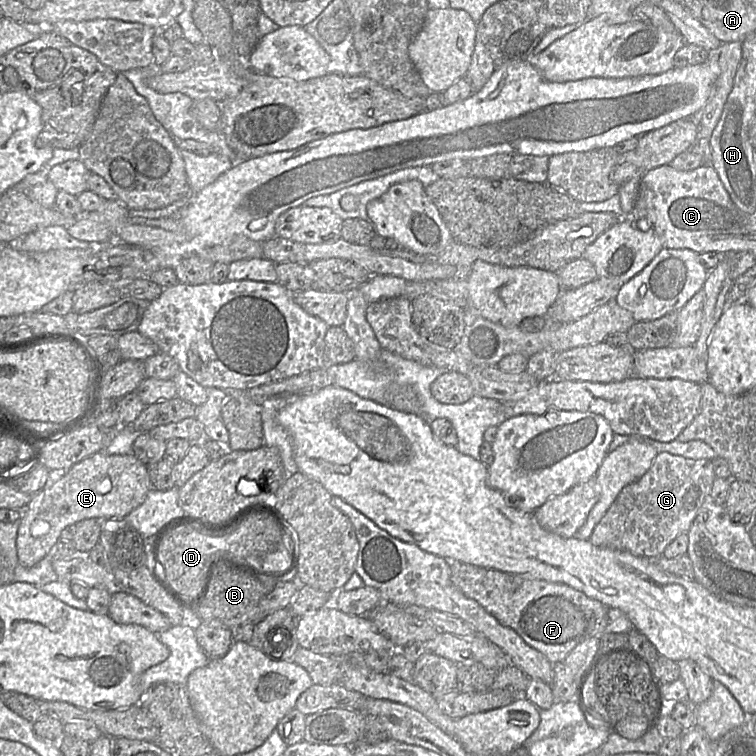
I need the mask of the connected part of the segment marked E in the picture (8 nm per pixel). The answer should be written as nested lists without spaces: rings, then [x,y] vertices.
[[[97,452],[73,465],[66,472],[52,472],[54,479],[42,491],[32,495],[30,503],[22,512],[21,524],[16,538],[18,563],[23,567],[33,567],[39,563],[59,541],[60,534],[69,525],[85,519],[124,519],[139,507],[152,488],[148,468],[133,454],[108,455]]]

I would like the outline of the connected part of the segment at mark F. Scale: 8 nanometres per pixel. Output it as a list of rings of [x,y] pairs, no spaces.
[[[450,561],[451,581],[467,597],[477,601],[501,624],[512,628],[552,664],[563,662],[579,643],[606,633],[609,607],[566,584]]]

